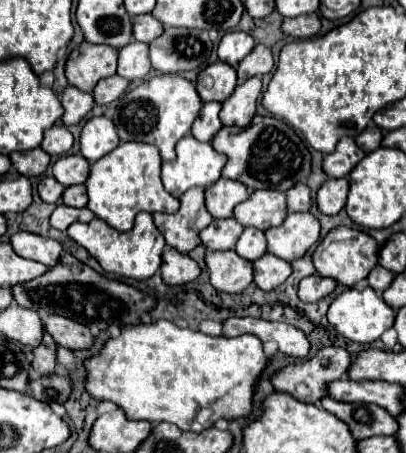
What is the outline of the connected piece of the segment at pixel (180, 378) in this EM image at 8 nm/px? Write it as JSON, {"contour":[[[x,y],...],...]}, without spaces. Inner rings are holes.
{"contour":[[[157,320],[153,324],[123,326],[121,336],[109,338],[101,352],[85,362],[85,390],[97,400],[109,400],[117,404],[127,418],[147,422],[169,422],[181,430],[203,432],[213,426],[215,420],[237,420],[251,414],[251,396],[261,370],[267,366],[261,340],[243,334],[235,338],[207,336],[199,330],[177,328],[169,320]]]}

